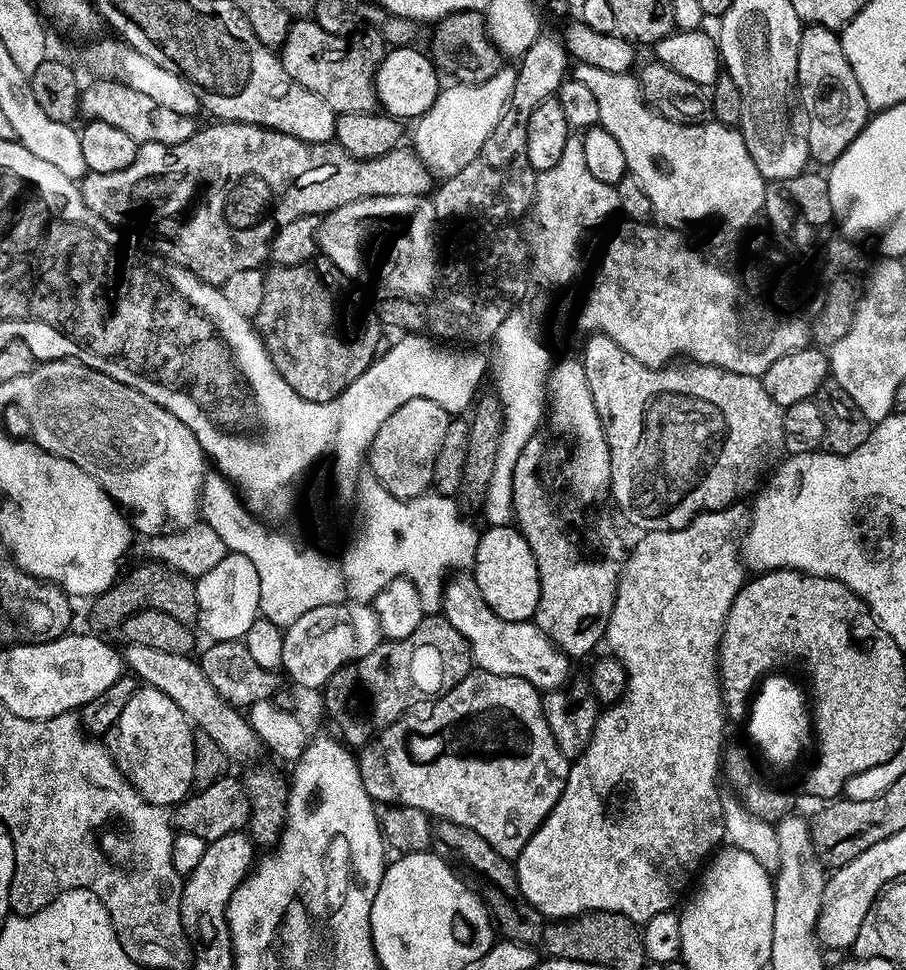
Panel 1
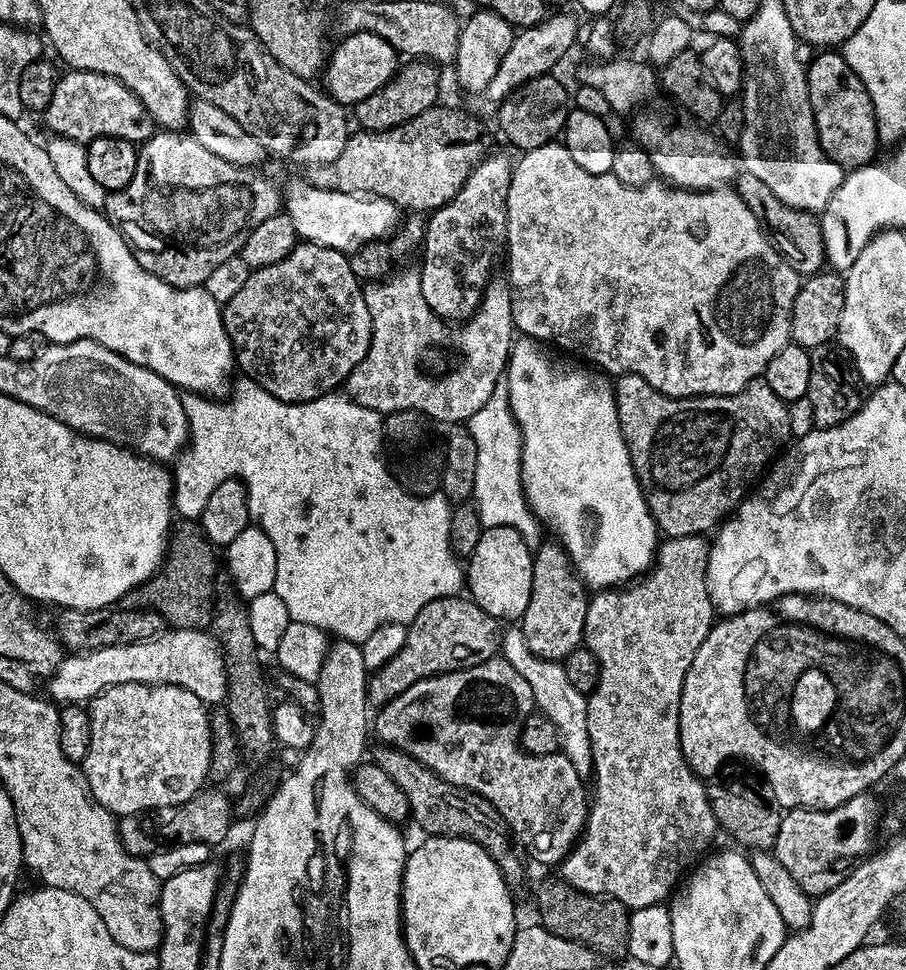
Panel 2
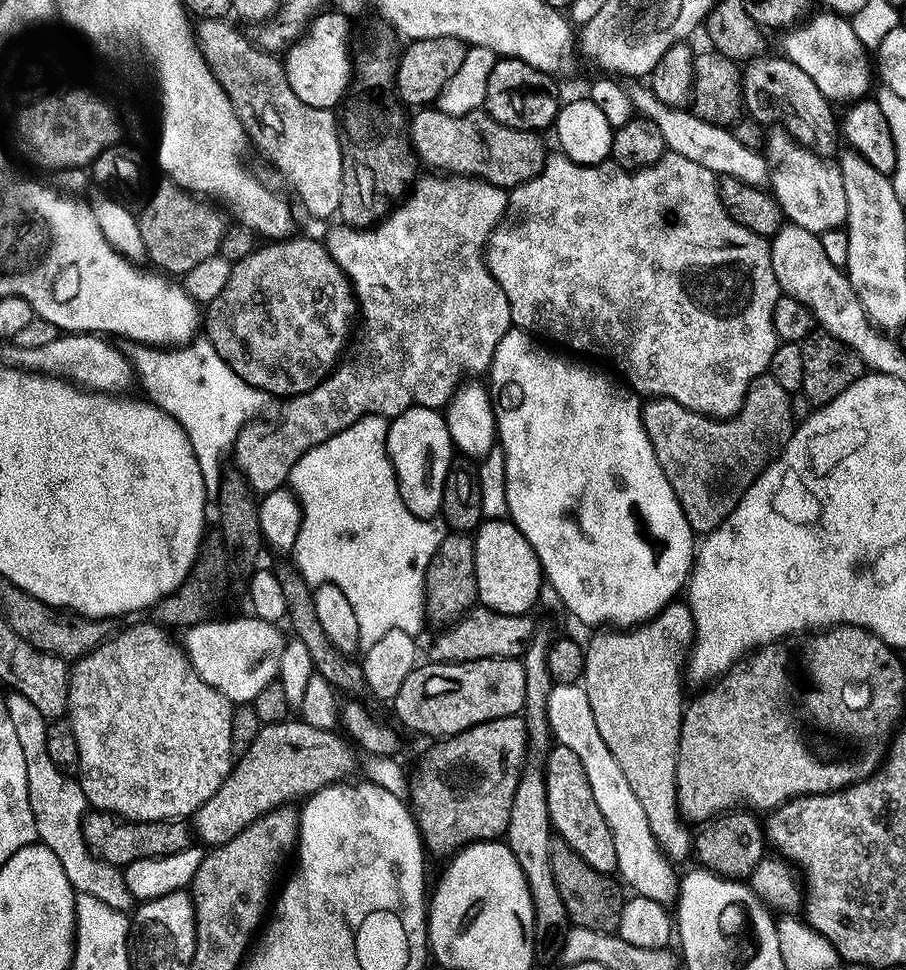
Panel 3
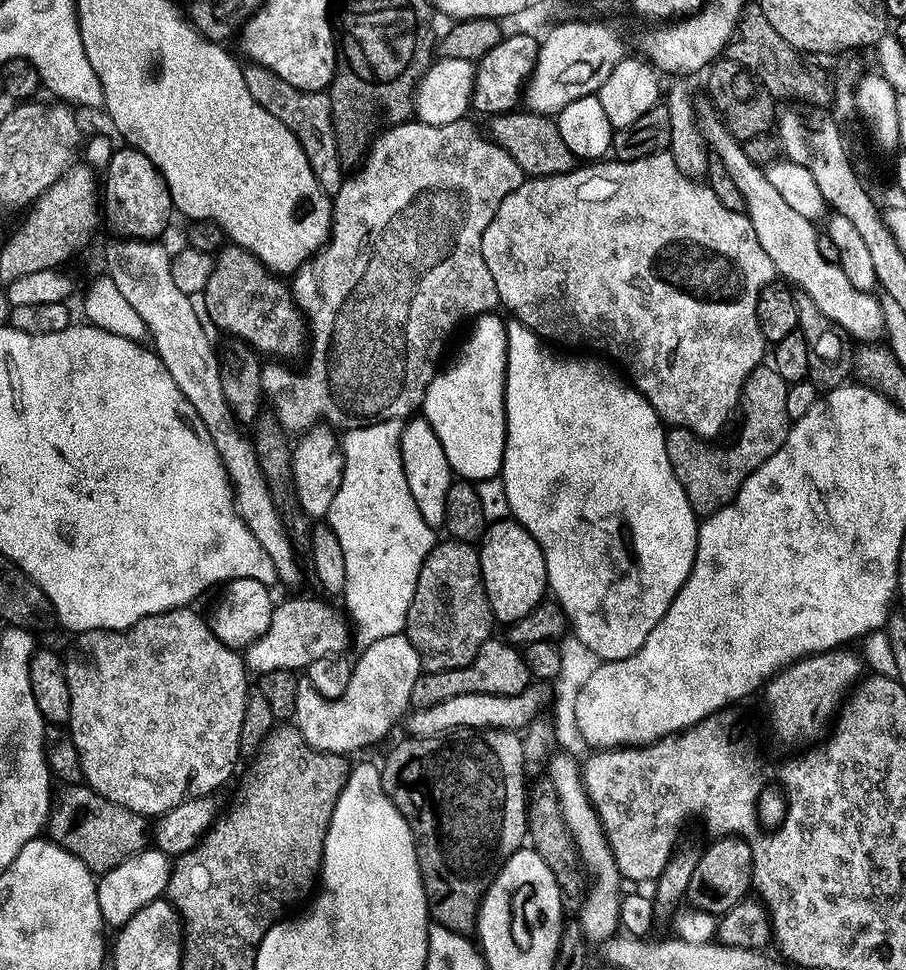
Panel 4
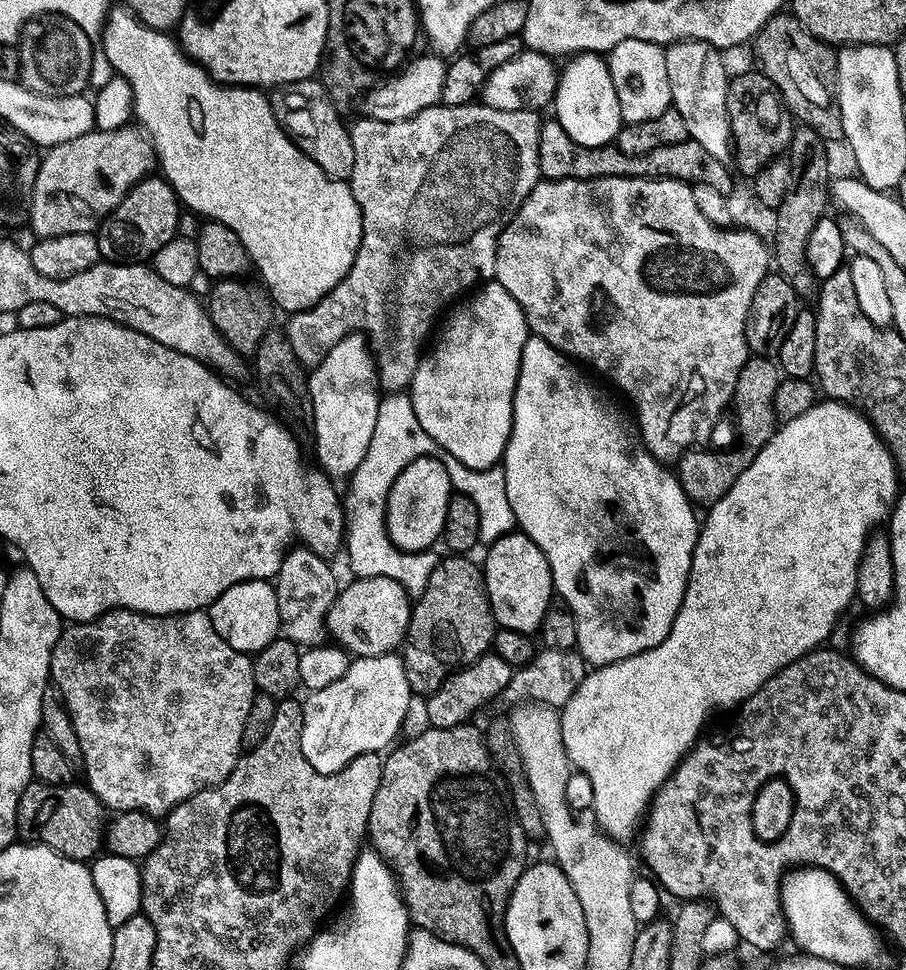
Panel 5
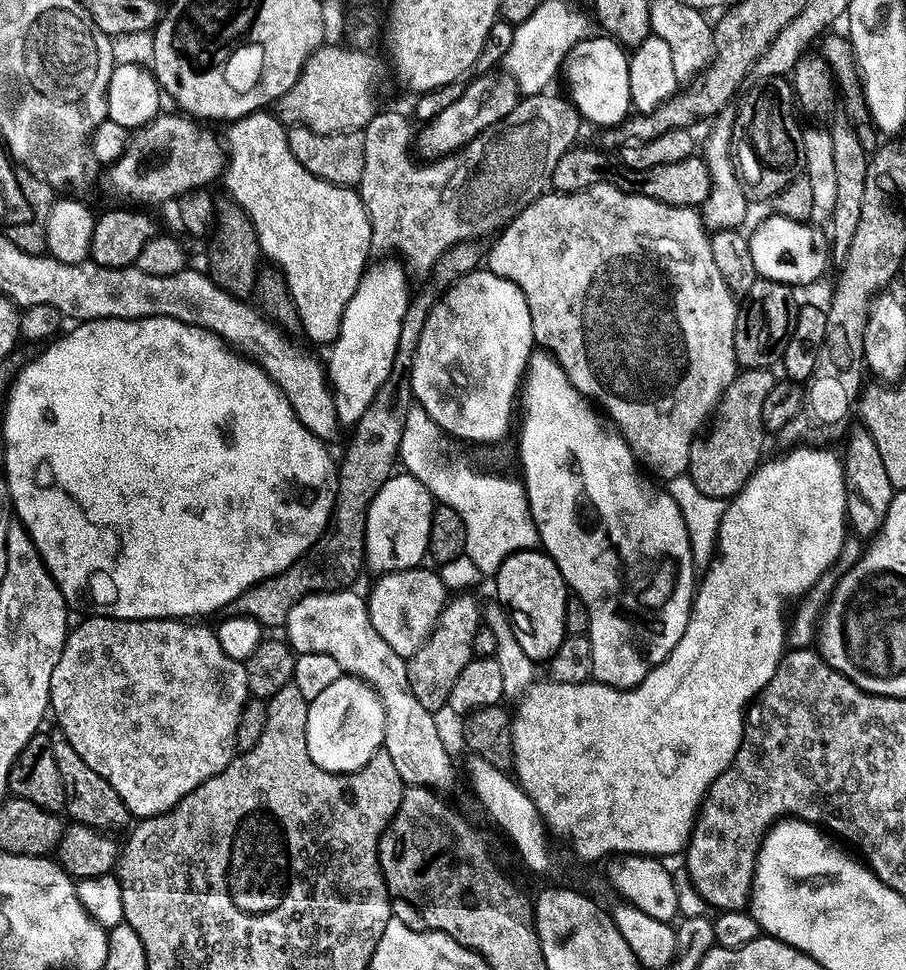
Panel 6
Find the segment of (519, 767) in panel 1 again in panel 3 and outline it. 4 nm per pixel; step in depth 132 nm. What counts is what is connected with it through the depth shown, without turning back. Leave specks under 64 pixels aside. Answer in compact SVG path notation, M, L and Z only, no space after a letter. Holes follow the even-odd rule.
M519 659L427 663L406 674L402 690L390 701L397 718L414 732L431 738L447 738L494 718L515 716L525 709L525 674ZM563 750L553 751L547 760L545 786L555 835L563 843L569 844L594 870L605 874L615 873L618 865L612 831L602 816L602 810L598 808L598 802L594 800L582 762L574 753Z

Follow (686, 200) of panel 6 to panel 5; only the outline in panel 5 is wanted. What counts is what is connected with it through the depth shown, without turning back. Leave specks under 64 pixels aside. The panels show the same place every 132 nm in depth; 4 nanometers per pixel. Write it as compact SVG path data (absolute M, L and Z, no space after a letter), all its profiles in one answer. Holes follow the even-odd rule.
M556 118L545 119L540 127L540 175L546 180L561 182L594 182L598 178L646 178L647 180L683 180L685 184L709 185L718 193L728 196L734 187L732 172L728 164L718 162L714 154L710 154L698 142L687 139L670 146L658 146L658 150L650 150L650 154L631 156L622 154L615 143L602 146L582 146L566 134L566 130Z

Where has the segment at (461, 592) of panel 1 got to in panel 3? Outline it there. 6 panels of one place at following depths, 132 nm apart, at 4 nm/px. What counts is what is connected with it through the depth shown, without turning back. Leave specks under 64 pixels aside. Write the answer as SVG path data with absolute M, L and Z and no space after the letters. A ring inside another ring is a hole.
M553 683L548 720L555 743L563 751L574 753L582 762L594 800L598 802L598 808L602 810L602 816L612 831L619 875L624 875L636 887L633 889L639 895L654 898L665 906L671 905L678 895L678 873L672 869L675 867L660 851L654 834L648 829L646 810L642 810L638 794L630 790L630 782L626 782L626 774L622 774L618 758L614 758L614 754L610 754L610 746L602 742L602 734L598 734L598 725L594 722L594 710L590 710L590 698L586 698L579 683Z

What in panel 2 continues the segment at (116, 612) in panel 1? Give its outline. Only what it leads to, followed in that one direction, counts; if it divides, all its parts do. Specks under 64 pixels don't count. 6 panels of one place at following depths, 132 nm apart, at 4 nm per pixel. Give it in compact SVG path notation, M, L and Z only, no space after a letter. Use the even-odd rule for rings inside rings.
M181 519L170 536L170 551L166 563L147 584L140 585L118 601L122 608L148 608L164 616L172 628L211 629L214 615L217 549L208 541L202 525L194 520Z

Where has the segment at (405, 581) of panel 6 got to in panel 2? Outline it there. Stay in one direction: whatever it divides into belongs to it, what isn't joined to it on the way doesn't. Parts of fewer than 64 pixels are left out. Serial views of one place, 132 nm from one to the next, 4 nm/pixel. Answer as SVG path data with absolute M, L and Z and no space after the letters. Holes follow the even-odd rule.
M172 628L150 642L106 646L93 652L65 655L56 673L47 681L46 689L53 701L78 704L90 702L107 688L119 684L169 684L190 690L190 694L198 694L203 704L220 706L228 699L224 650L211 631Z

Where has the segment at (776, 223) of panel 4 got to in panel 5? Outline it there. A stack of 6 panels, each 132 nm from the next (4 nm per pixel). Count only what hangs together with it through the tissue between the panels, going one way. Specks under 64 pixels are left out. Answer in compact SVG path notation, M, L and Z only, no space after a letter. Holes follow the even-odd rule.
M680 40L664 48L667 77L670 80L671 107L682 114L688 139L698 142L718 162L728 164L733 159L732 127L726 106L730 71L724 65L721 49L702 40Z

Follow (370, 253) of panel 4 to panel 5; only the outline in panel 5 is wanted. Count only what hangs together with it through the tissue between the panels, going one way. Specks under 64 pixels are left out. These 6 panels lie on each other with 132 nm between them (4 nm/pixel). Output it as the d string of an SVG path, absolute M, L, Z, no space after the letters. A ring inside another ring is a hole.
M440 102L433 108L422 110L413 117L400 122L382 122L360 118L355 125L351 125L352 145L354 146L354 170L352 171L352 193L358 202L358 210L362 214L362 242L348 274L338 282L334 290L330 290L318 301L313 308L304 312L293 312L287 317L288 330L286 337L292 352L297 360L304 366L315 366L322 362L322 358L344 336L363 334L370 341L371 351L376 362L376 375L378 384L385 393L404 392L414 378L415 371L422 357L424 339L432 328L432 319L443 310L444 304L451 305L459 292L467 293L477 286L491 281L496 275L496 247L500 241L500 233L505 224L526 202L528 196L537 191L542 179L540 175L540 127L542 116L539 111L523 108L522 110L506 110L499 112L482 102L450 106Z

